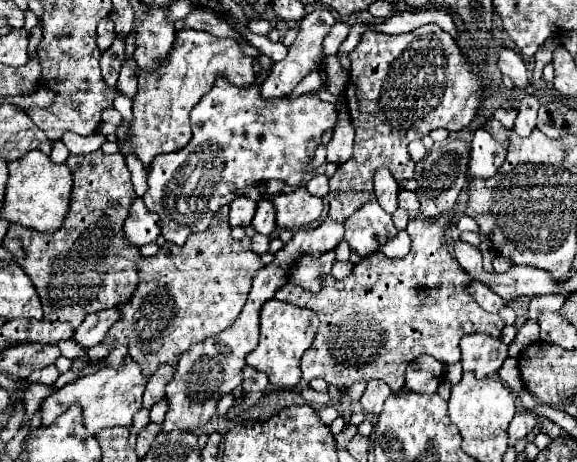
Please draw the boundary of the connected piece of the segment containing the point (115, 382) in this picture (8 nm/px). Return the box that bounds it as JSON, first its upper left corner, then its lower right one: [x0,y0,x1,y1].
[40,357,146,435]

